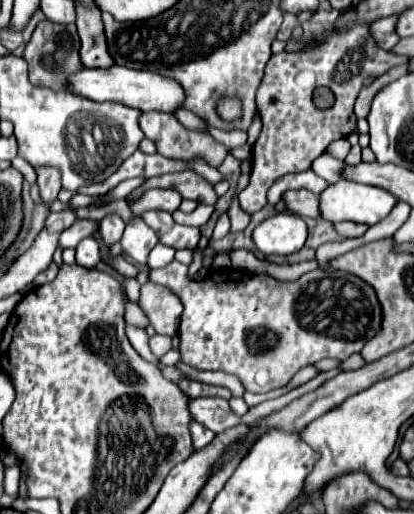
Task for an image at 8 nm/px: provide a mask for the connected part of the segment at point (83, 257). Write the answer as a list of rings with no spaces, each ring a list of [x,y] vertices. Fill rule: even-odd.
[[[84,238],[76,246],[76,264],[84,268],[96,268],[100,262],[100,244],[94,238]]]

